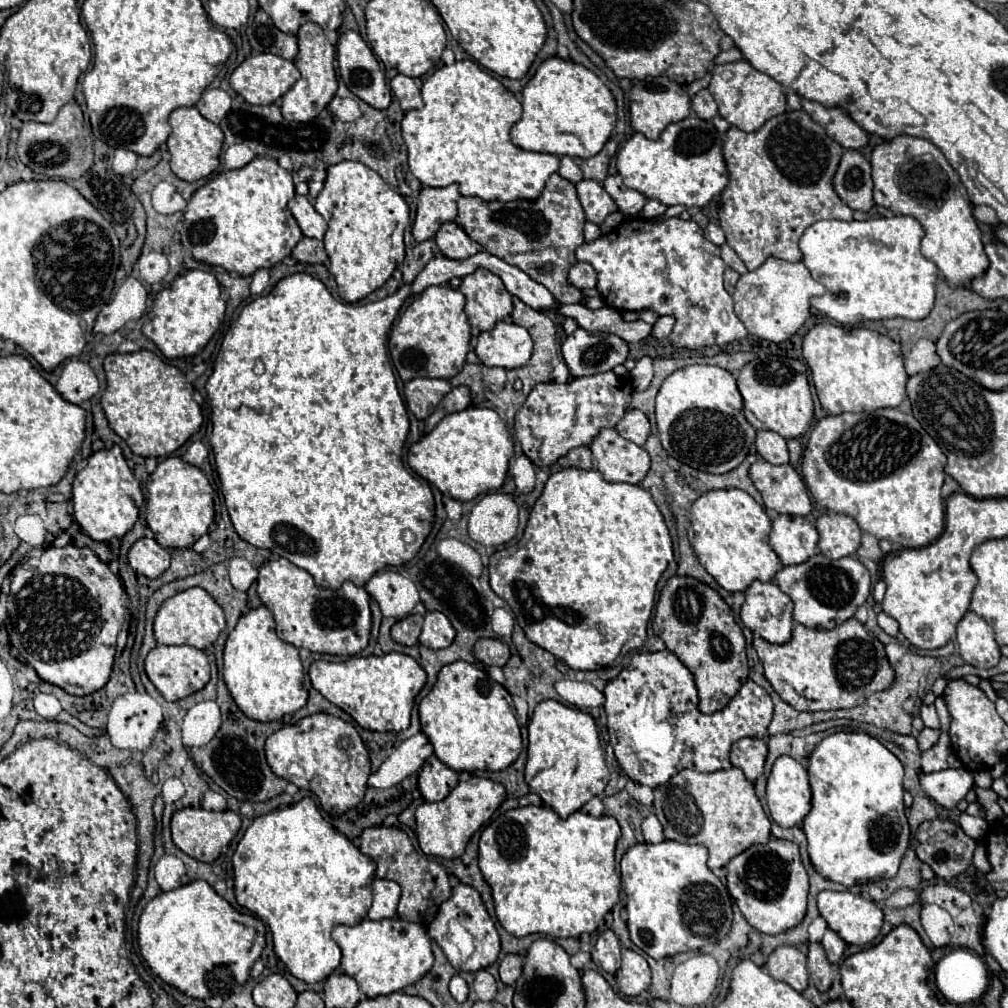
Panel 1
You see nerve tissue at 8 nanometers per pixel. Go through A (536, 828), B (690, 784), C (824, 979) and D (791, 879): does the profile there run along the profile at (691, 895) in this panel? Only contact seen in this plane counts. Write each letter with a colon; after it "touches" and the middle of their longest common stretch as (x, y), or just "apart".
A: touches (620, 879)
B: touches (694, 843)
C: apart
D: touches (728, 890)

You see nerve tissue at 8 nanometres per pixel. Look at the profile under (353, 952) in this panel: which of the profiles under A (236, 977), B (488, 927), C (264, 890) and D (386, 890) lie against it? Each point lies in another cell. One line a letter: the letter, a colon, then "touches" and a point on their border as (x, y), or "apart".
A: apart
B: touches (428, 934)
C: touches (336, 942)
D: touches (379, 919)

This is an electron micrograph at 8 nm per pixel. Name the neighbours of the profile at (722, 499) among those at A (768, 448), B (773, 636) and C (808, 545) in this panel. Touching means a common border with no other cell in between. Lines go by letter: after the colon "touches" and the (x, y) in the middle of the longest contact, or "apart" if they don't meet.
A: apart
B: touches (758, 581)
C: touches (772, 548)

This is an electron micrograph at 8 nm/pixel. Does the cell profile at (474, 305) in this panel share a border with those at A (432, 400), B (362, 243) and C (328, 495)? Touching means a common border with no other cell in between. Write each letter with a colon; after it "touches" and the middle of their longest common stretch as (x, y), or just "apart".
A: apart
B: apart
C: touches (492, 273)

